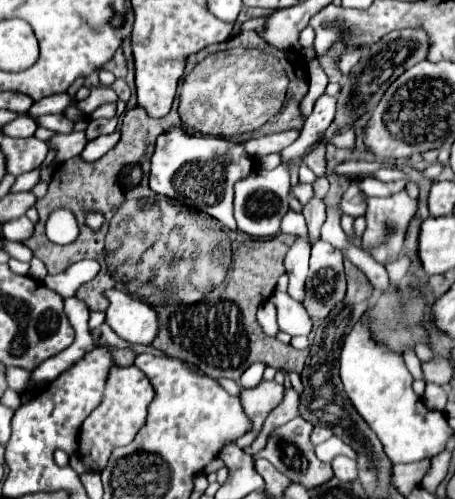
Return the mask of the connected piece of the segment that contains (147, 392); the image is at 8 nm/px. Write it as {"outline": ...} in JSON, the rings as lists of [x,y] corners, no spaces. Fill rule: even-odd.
{"outline":[[[112,368],[104,400],[100,408],[96,408],[82,424],[80,436],[78,436],[78,456],[82,456],[82,462],[88,464],[90,470],[102,472],[106,468],[108,456],[114,448],[124,446],[134,440],[136,432],[146,424],[148,418],[148,406],[154,400],[156,392],[150,384],[148,376],[140,368]]]}

